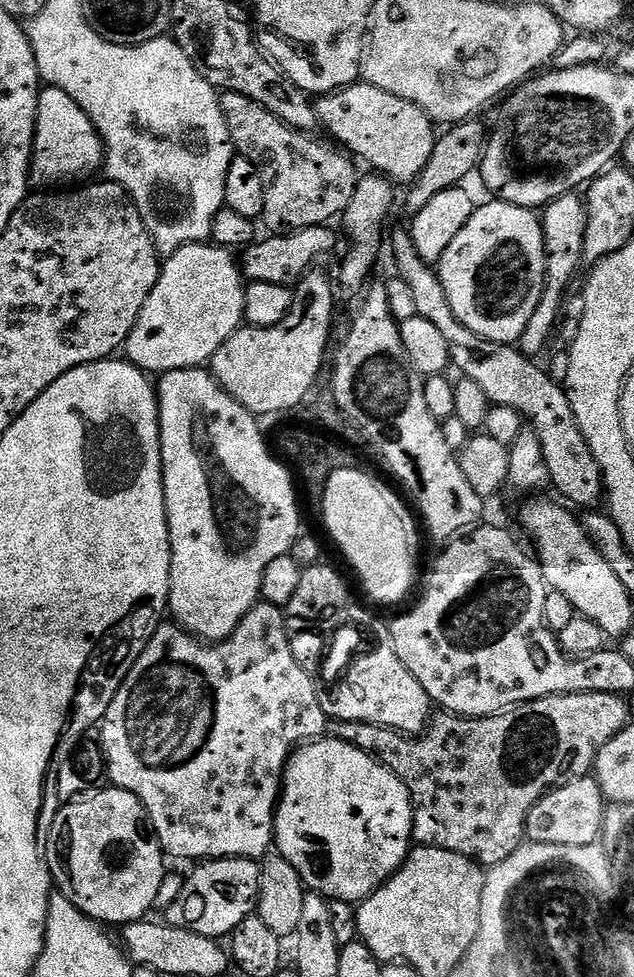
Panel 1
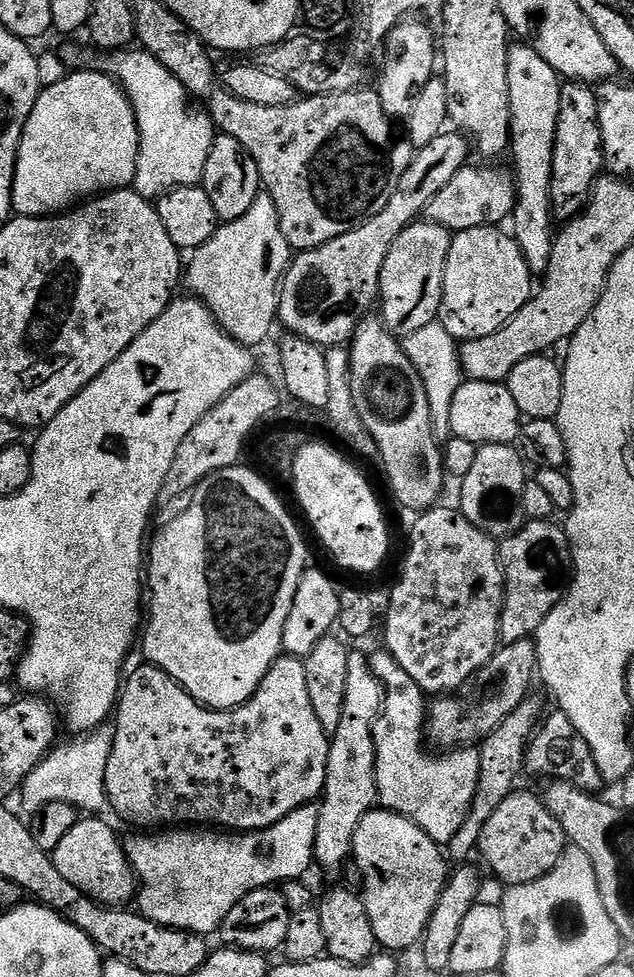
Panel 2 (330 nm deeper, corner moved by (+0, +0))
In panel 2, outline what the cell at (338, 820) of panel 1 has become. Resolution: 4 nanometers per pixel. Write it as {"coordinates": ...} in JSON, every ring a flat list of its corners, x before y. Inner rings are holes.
{"coordinates":[[373,810,362,818,362,822,358,822,358,830,354,830,351,859,356,860,355,871,360,872,363,880,362,899,370,926,374,926,377,945,392,954,401,954,415,944,417,947,423,941,424,932,434,914,434,906,438,906,438,898,450,875,449,868,444,866,446,856,441,845,434,843,405,816,387,810]]}

